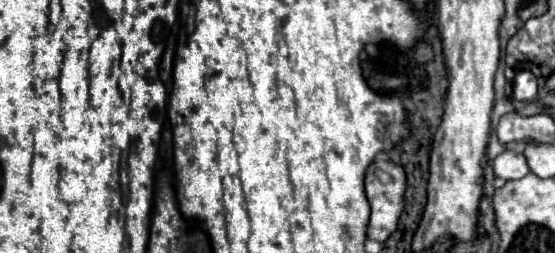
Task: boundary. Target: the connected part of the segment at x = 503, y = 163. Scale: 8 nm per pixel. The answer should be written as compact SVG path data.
M505 149L501 155L493 159L493 171L497 177L503 179L521 179L529 173L529 167L521 153L513 149Z

